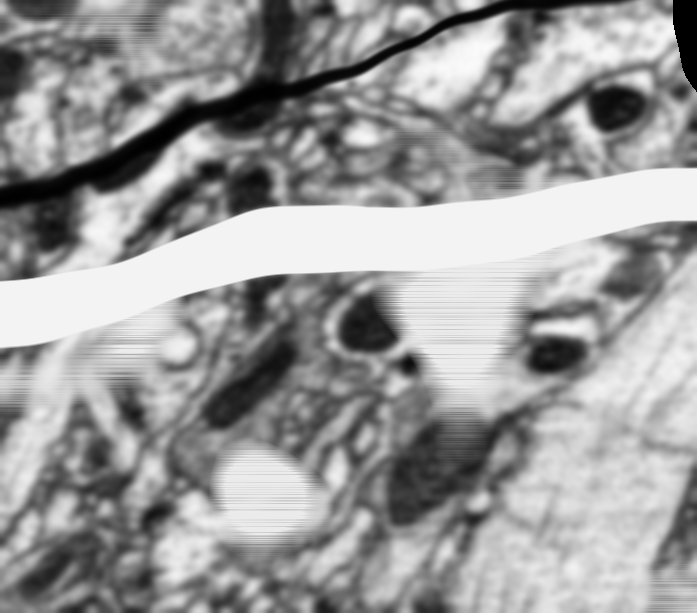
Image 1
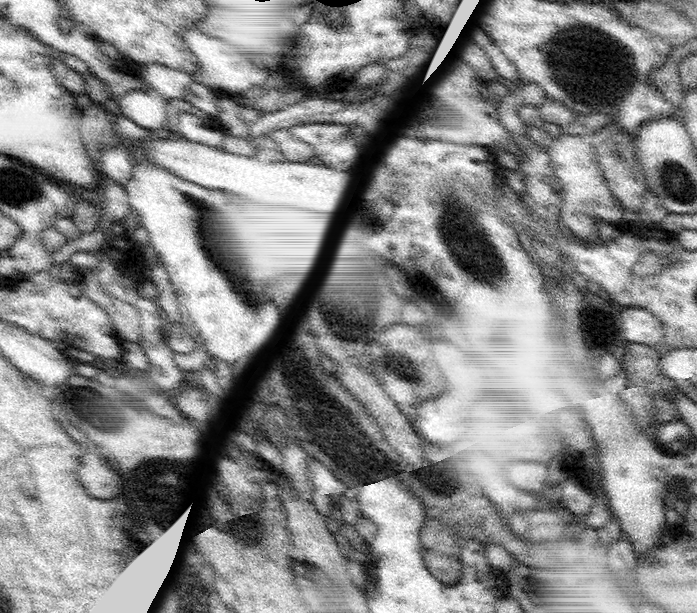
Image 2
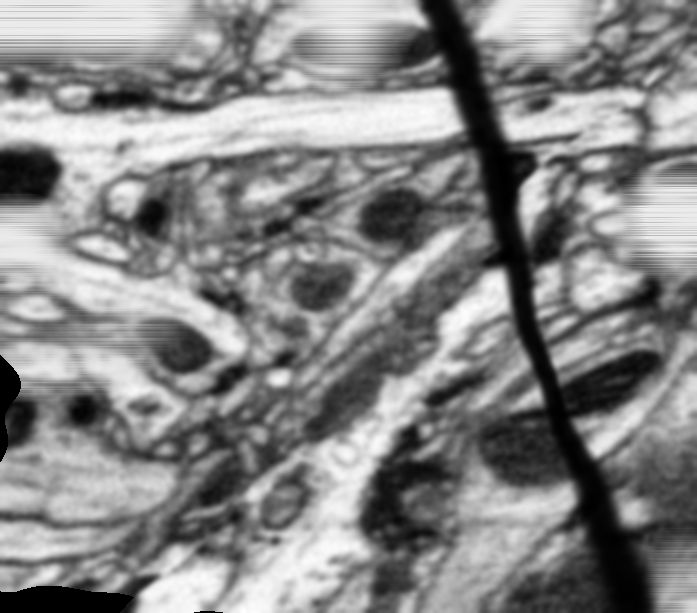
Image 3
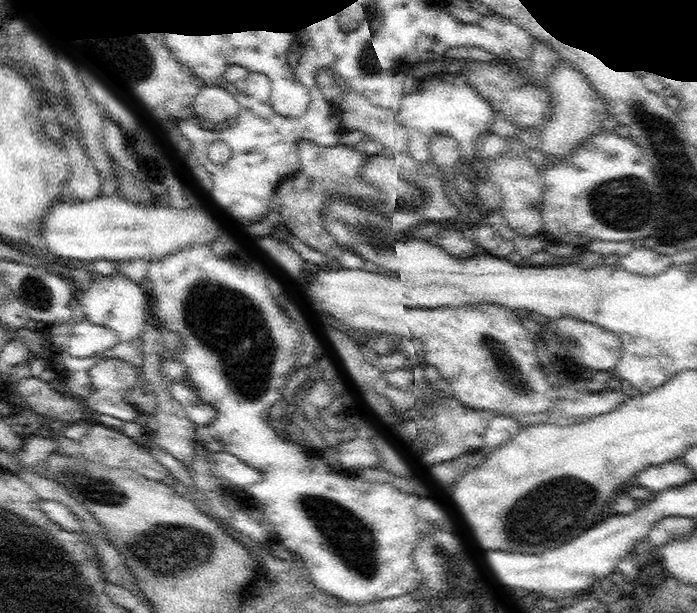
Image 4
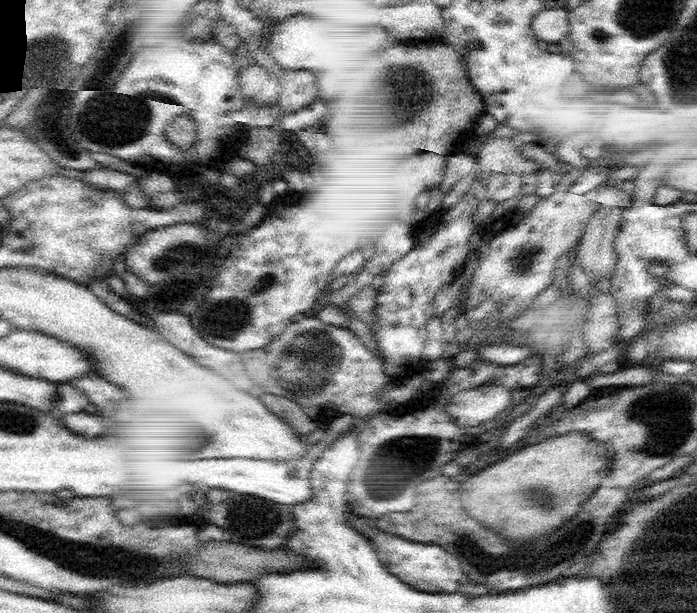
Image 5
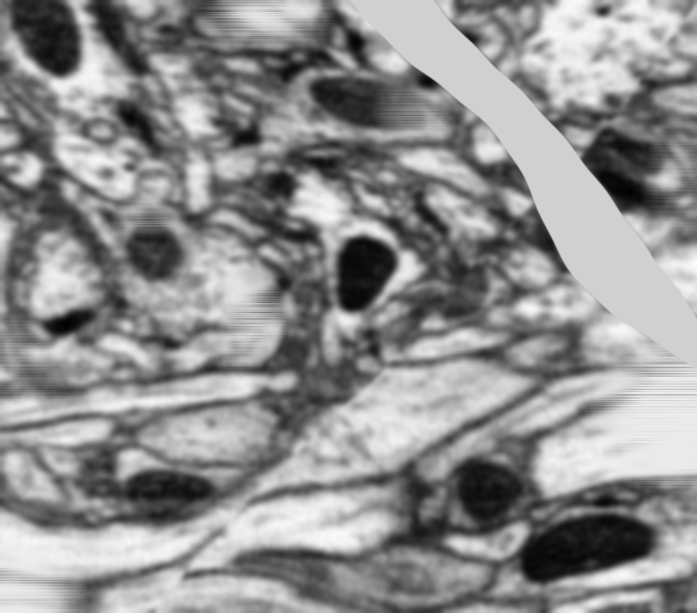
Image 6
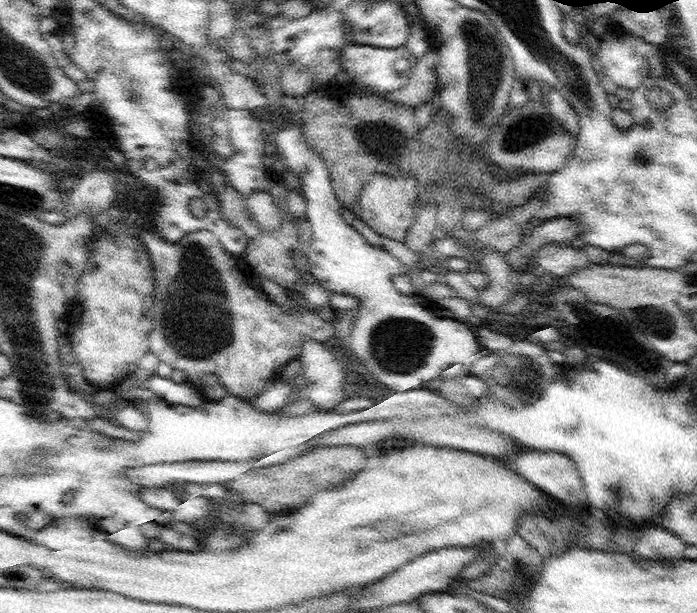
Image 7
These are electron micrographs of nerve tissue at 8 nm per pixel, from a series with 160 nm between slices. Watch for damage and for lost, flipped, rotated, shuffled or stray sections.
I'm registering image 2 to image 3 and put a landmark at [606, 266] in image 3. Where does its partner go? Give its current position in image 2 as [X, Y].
[110, 303]

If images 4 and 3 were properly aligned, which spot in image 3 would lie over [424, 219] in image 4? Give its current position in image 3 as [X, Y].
[306, 67]

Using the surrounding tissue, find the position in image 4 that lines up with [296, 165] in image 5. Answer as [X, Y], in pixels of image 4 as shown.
[441, 237]

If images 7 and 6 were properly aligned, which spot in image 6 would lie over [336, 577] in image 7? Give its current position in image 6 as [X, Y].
[301, 500]

